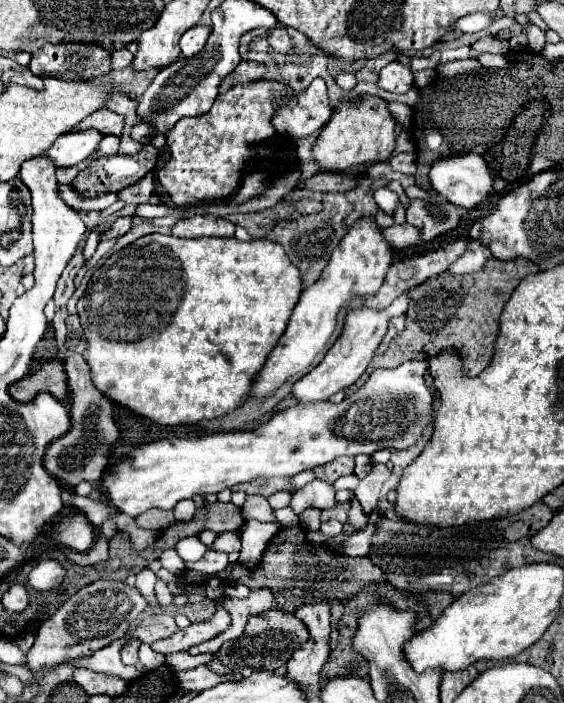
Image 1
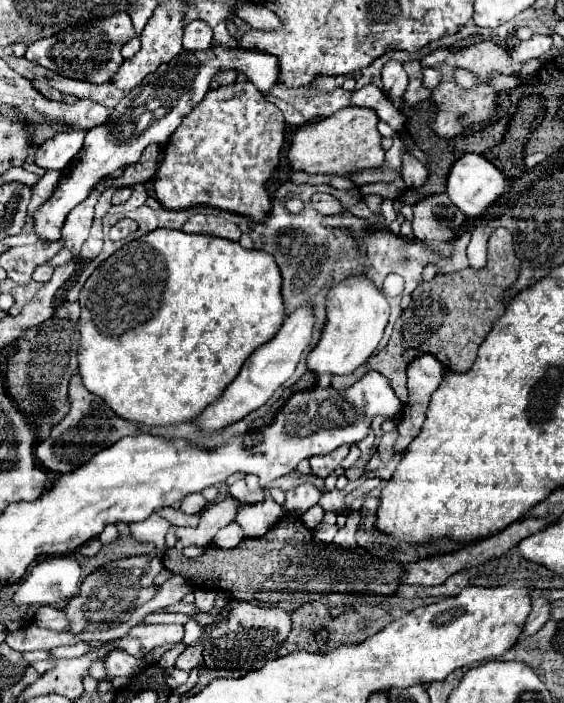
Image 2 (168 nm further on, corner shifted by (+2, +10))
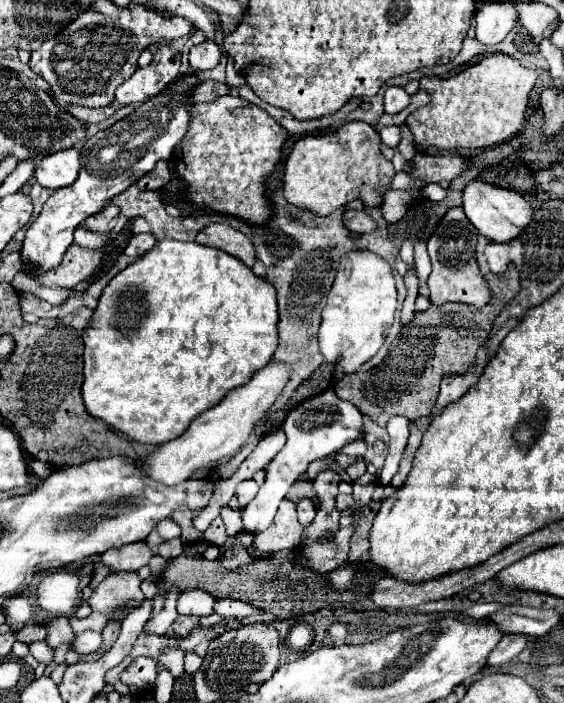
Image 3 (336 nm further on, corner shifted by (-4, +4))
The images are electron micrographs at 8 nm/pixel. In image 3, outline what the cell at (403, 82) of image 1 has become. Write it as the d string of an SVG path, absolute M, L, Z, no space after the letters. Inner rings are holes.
M400 87L386 89L386 95L384 95L384 111L386 113L396 115L402 109L406 109L408 105L410 105L410 95L404 89L400 89Z

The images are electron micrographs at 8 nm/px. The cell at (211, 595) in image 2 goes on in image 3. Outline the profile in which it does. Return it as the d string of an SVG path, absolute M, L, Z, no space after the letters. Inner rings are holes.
M220 599L220 601L216 601L214 611L218 615L224 615L224 617L246 617L246 615L256 613L256 609L252 605L242 603L242 601L234 601L234 599Z

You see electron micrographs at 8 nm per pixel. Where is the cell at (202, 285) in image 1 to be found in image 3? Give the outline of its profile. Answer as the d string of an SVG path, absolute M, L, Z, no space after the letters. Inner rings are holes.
M162 239L160 245L154 247L152 253L136 259L124 271L120 271L104 289L100 303L82 335L84 339L84 383L82 383L82 399L88 415L104 421L110 429L120 431L130 441L162 445L180 437L194 417L204 413L206 409L218 405L224 395L236 387L246 385L258 369L272 361L272 355L278 347L278 305L276 305L276 289L266 281L252 273L252 269L244 267L244 263L236 263L224 251L216 251L212 247L200 247L200 243L182 243L174 239Z

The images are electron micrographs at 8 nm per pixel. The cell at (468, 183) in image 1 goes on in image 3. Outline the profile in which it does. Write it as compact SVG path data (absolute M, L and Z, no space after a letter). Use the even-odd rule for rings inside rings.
M480 179L472 181L466 189L464 189L464 213L470 219L470 223L492 243L508 243L512 239L516 239L534 219L534 209L532 205L518 193L512 189L500 189L500 187L492 187Z

